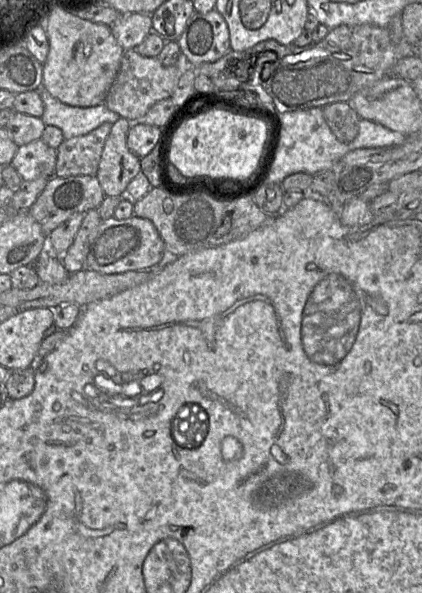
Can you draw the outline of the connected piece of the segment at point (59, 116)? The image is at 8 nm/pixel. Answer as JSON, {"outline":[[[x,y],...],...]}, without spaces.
{"outline":[[[42,85],[36,91],[38,91],[44,104],[42,121],[46,126],[59,128],[64,139],[86,135],[100,125],[104,123],[114,124],[120,118],[105,104],[94,107],[74,107],[60,102]]]}

